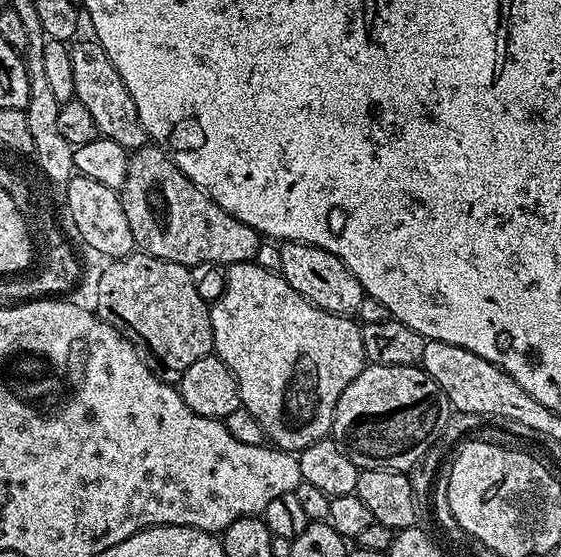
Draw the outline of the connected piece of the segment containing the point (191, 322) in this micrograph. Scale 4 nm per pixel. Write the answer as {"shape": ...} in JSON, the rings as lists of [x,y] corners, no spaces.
{"shape":[[[140,252],[110,261],[106,266],[109,267],[97,278],[97,317],[118,330],[132,344],[143,364],[147,364],[155,377],[170,384],[180,383],[183,372],[187,372],[187,368],[191,368],[199,356],[213,353],[210,303],[205,302],[195,289],[190,267]]]}

